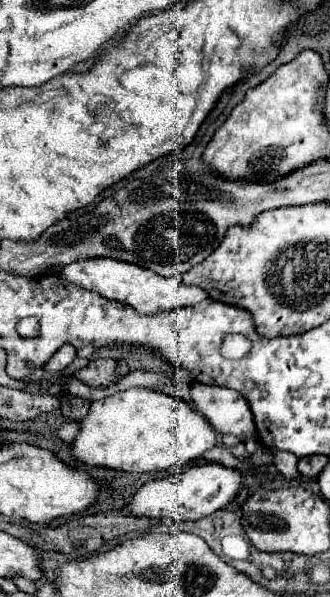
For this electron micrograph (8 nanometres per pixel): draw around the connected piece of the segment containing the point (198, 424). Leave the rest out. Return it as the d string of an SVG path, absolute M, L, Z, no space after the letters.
M130 388L92 402L86 418L80 420L78 434L70 442L72 456L78 462L120 472L150 472L184 466L200 458L214 444L216 434L198 412L168 394L148 388Z

